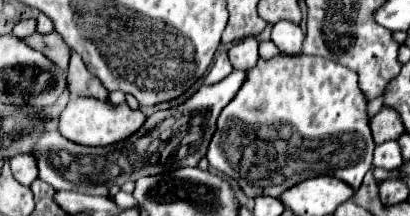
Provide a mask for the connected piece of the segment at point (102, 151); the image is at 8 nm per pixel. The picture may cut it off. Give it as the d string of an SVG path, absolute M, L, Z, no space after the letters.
M233 70L223 82L211 86L203 84L185 104L151 114L137 134L119 144L89 148L63 138L59 132L43 132L31 148L31 154L37 160L39 178L55 190L77 190L89 196L109 197L113 184L136 182L141 176L155 176L183 166L197 166L207 152L221 110L235 98L245 78L247 72Z

